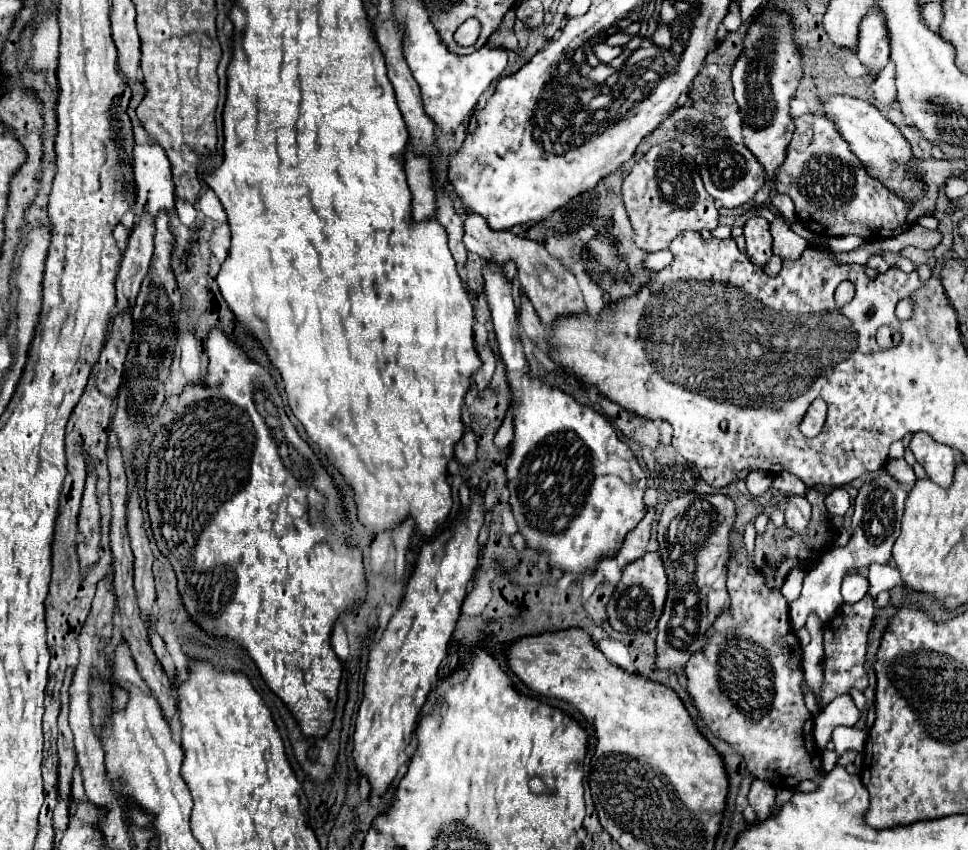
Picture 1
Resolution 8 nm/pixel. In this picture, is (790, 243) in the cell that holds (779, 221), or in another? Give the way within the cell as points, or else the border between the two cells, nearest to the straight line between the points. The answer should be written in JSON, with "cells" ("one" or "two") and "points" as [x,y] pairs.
{"cells":"one","points":[[789,242]]}

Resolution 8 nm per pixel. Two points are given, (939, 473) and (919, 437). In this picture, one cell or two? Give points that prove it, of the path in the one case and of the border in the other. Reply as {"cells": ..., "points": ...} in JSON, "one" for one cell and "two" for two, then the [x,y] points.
{"cells":"one","points":[[935,459]]}

